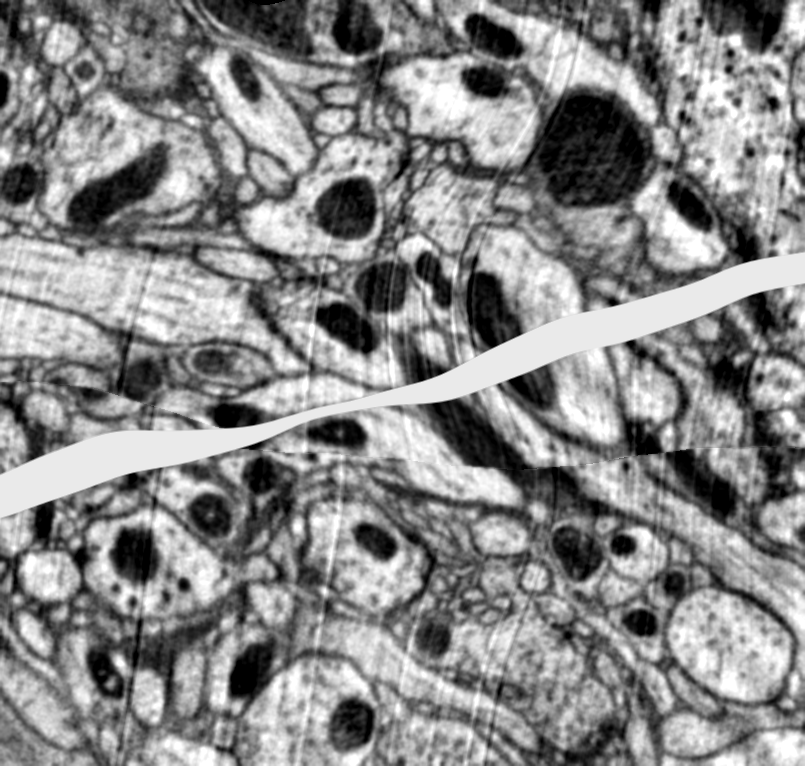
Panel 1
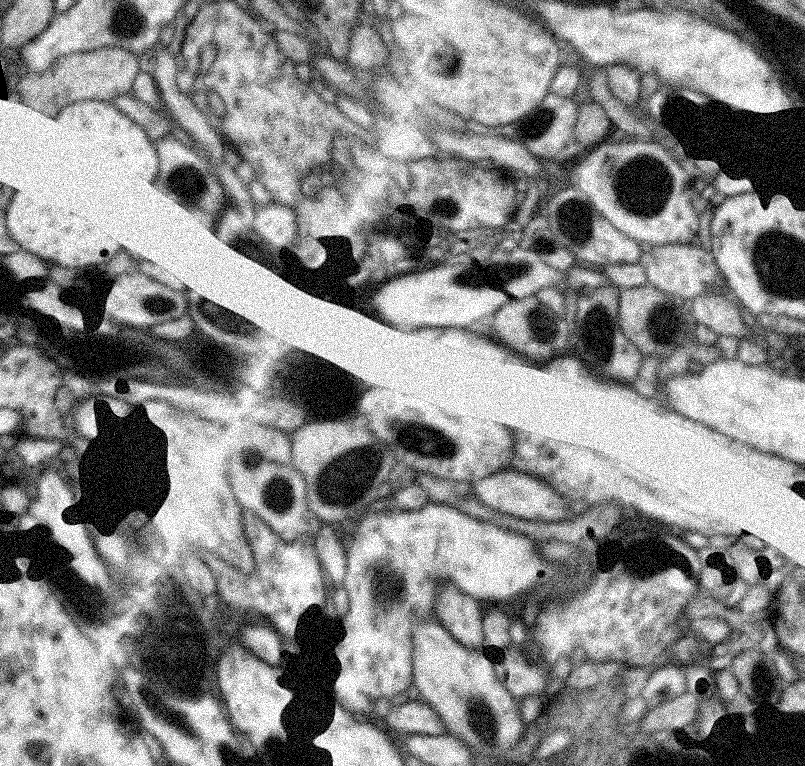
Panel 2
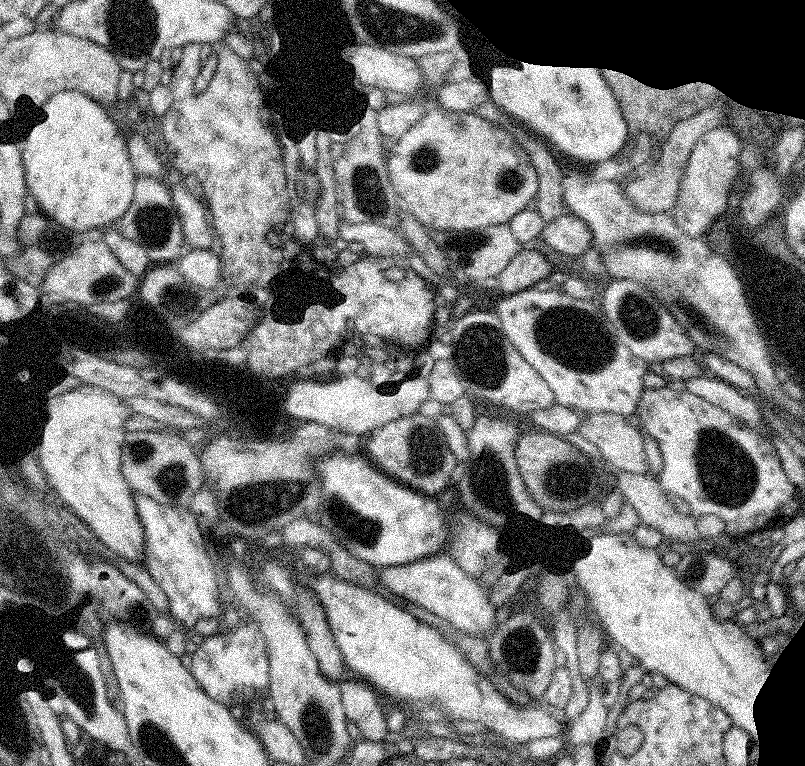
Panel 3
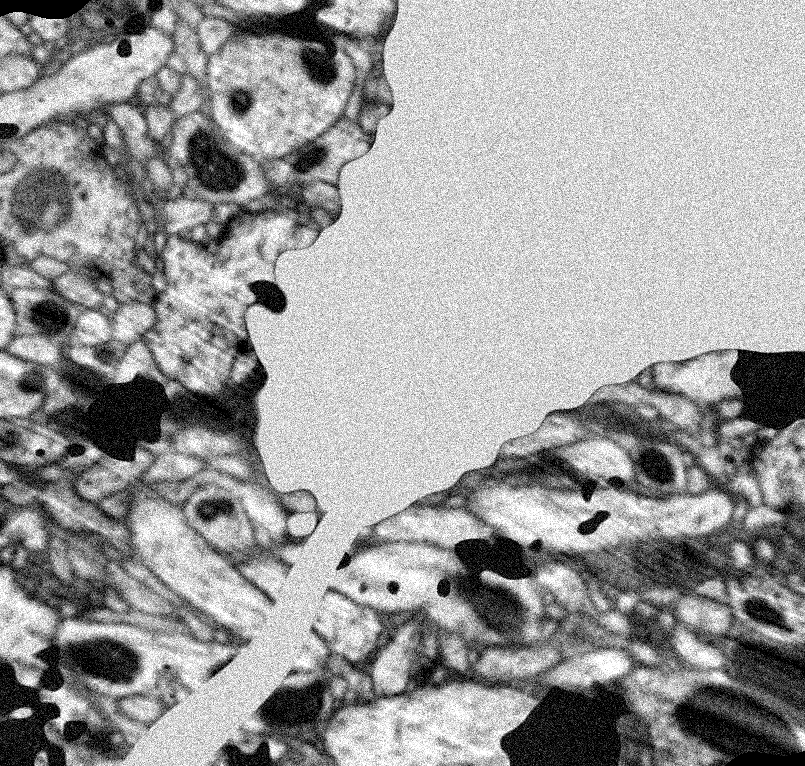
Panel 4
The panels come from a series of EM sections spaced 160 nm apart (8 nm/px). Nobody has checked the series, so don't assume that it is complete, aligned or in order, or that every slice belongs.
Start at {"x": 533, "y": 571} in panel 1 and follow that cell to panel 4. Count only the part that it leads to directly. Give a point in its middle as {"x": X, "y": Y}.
{"x": 94, "y": 328}

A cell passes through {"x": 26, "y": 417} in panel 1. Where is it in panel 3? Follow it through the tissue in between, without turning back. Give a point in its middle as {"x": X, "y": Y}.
{"x": 655, "y": 510}

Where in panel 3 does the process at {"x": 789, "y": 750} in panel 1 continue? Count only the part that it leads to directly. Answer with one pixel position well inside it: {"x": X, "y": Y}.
{"x": 137, "y": 19}

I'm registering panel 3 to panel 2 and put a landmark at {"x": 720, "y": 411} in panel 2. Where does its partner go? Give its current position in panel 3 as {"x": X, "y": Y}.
{"x": 598, "y": 570}

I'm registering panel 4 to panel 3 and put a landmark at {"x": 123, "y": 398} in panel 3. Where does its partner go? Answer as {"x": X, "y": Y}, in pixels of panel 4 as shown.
{"x": 154, "y": 467}

